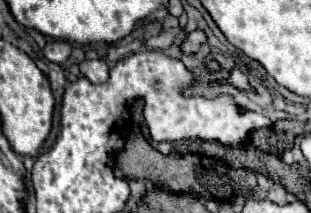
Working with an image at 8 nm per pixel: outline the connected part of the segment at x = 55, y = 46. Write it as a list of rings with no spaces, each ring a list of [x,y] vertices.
[[[52,41],[52,43],[46,43],[44,57],[48,57],[48,61],[54,61],[54,63],[64,63],[70,57],[70,51],[72,51],[72,45],[68,41]]]

